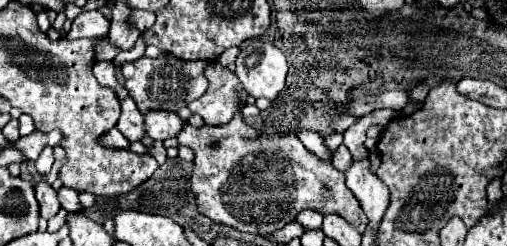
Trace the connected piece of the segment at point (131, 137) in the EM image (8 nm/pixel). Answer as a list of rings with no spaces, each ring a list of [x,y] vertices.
[[[128,97],[126,101],[122,101],[122,115],[120,121],[116,125],[120,129],[120,133],[128,139],[128,141],[142,141],[146,131],[144,131],[144,117],[138,111],[136,103]]]

